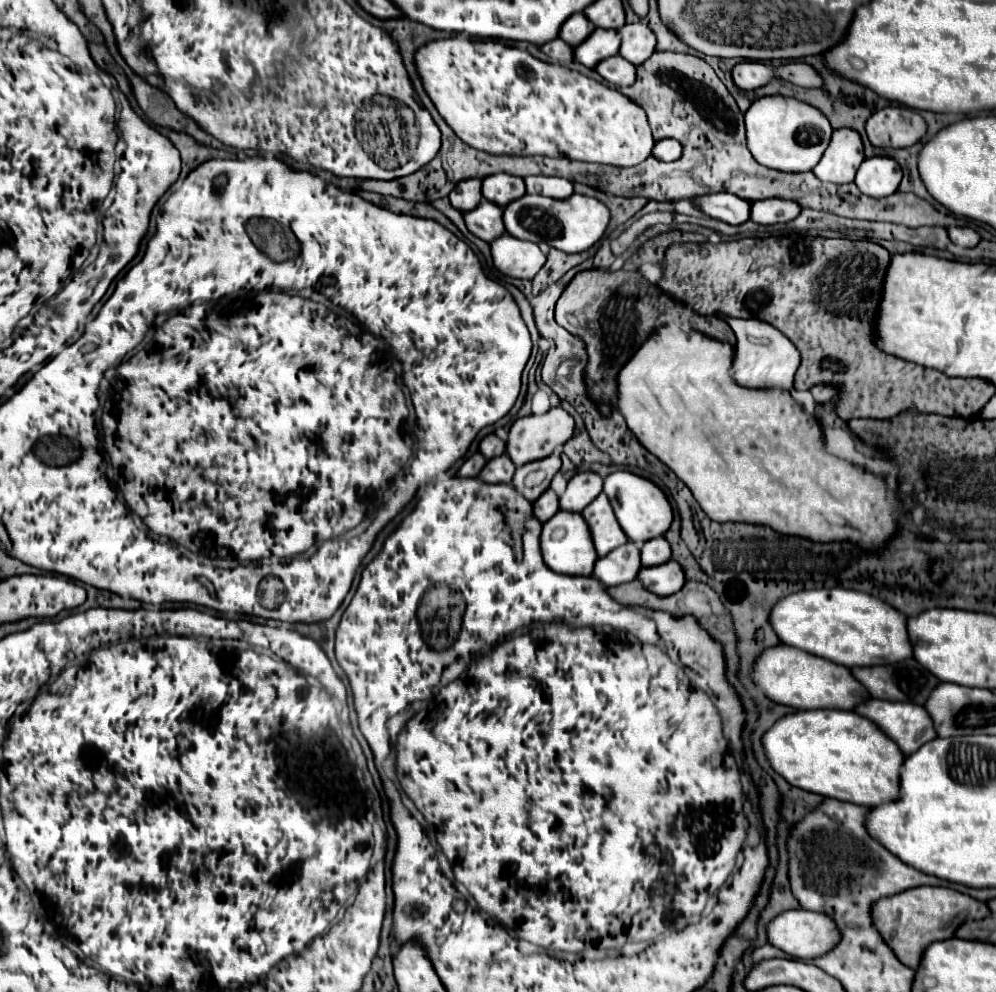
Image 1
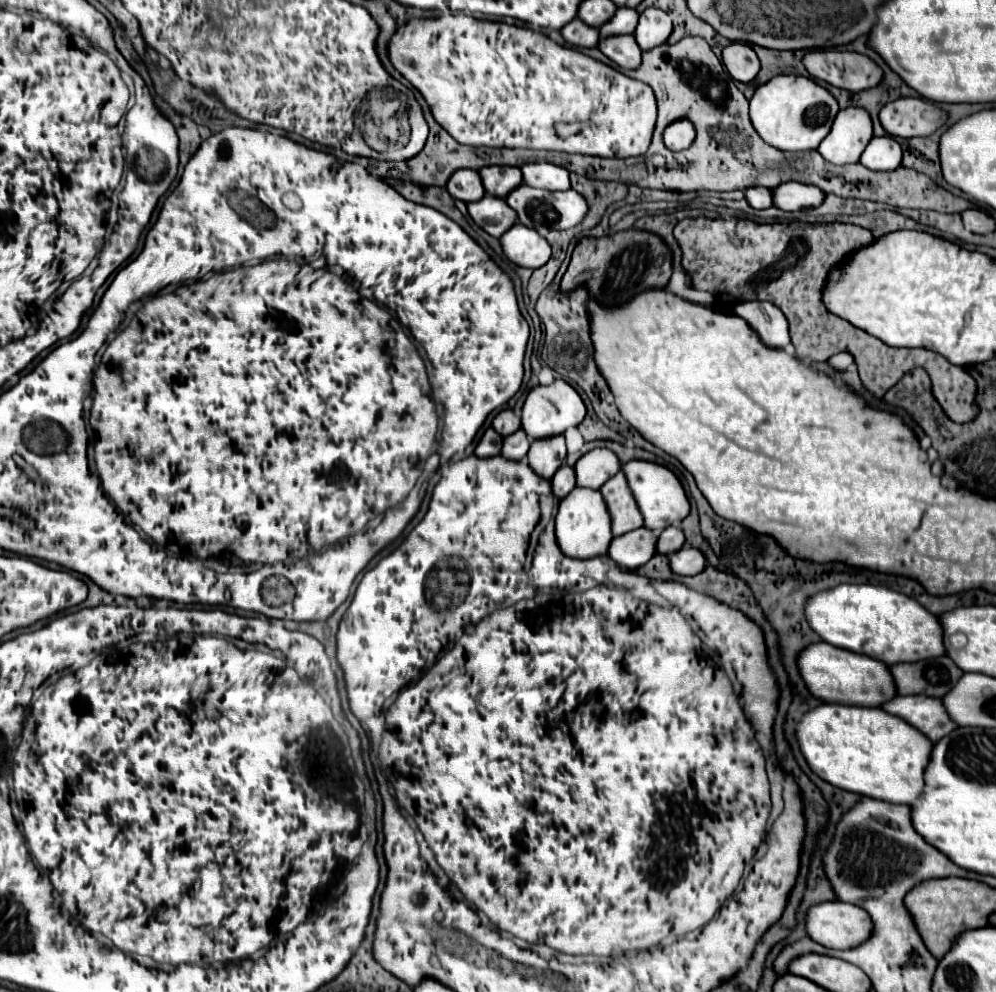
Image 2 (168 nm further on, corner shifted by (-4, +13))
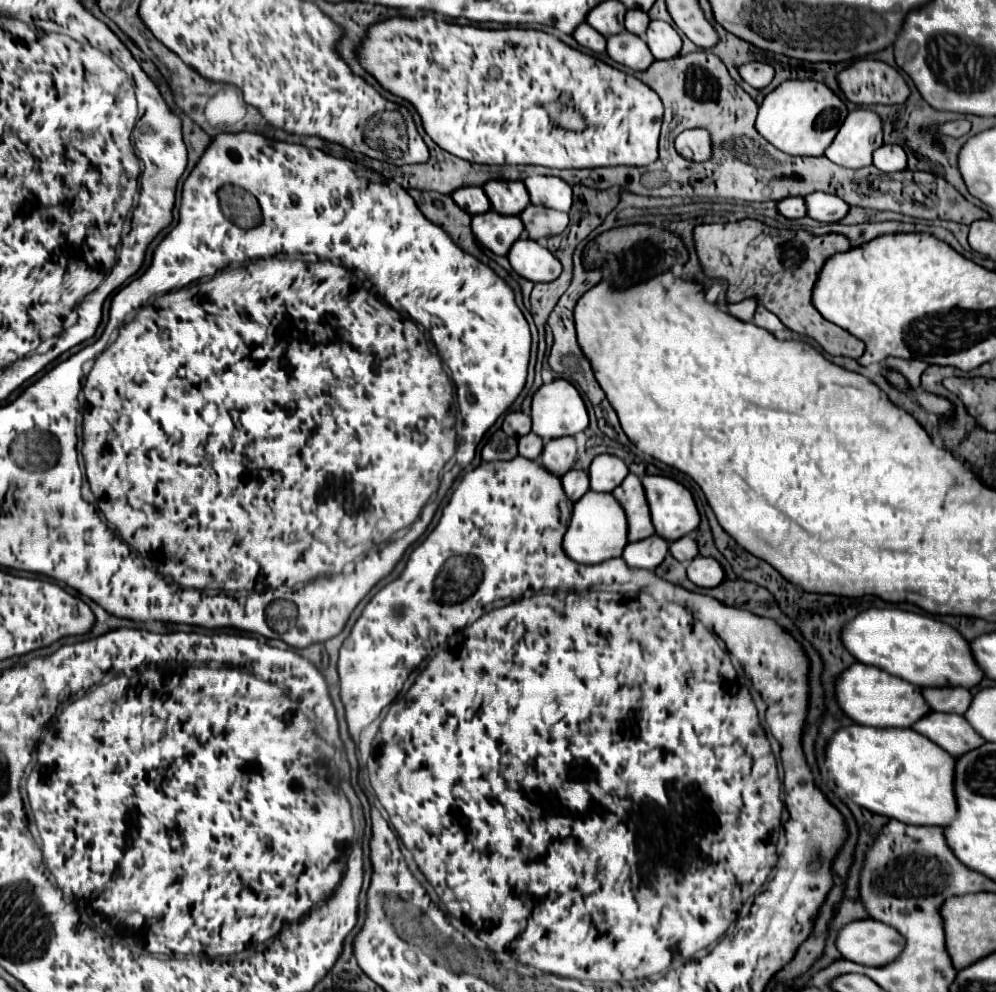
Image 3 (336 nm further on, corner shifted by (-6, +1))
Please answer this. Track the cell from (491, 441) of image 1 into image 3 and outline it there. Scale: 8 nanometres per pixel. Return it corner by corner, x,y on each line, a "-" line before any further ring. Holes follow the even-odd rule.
522,411
508,413
504,419
504,425
502,425
502,429
512,437
522,437
522,435
530,433
530,427
532,427
532,419
530,419
530,415
524,415

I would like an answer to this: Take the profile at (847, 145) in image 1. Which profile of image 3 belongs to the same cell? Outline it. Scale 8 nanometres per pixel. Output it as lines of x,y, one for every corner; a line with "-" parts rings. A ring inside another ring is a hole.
856,109
846,117
824,155
848,169
868,167
872,165
872,153
882,145
882,135
880,115
870,109

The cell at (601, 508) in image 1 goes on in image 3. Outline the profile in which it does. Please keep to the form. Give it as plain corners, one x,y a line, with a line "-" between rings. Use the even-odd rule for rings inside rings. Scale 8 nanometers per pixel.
630,473
612,495
620,501
620,505
626,511
628,517
628,539
630,541
640,541
650,535
654,535
654,525
650,519
650,507
646,501
646,493
642,487
640,477

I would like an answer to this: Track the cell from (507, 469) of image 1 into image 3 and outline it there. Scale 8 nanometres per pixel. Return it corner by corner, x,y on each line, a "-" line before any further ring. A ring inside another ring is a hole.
528,433
518,441
518,453
526,459
538,459
542,453
542,447
544,447
544,441
536,433

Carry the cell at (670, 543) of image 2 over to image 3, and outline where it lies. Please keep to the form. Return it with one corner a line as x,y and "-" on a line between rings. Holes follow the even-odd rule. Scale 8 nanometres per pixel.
686,535
686,537
682,537
682,539
678,539
676,543
670,545
670,553
678,561
692,561
698,555
698,543
692,535

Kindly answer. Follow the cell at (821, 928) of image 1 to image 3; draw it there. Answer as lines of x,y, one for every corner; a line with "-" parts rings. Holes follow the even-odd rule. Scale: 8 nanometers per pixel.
862,919
856,923
848,923
838,935
838,951
844,959
870,965
884,967
904,951
904,937
890,925
874,919

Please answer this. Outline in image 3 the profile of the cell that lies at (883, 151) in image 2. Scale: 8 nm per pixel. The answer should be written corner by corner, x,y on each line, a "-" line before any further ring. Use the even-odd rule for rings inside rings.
882,145
874,151
874,165
888,173
902,171
906,169
906,151
900,145

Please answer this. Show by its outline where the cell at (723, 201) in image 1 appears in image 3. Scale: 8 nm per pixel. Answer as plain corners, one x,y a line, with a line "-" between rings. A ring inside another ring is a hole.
788,197
778,201
778,211
788,219
798,219
806,215
806,201
804,197

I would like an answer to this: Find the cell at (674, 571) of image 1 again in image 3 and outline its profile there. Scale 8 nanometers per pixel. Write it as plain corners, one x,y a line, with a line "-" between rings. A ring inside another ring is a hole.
696,557
688,565
688,577
698,587
716,587
724,581
724,569
712,557

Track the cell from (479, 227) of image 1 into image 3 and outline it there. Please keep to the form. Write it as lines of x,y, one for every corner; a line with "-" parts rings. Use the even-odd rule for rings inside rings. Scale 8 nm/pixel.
486,211
484,215
472,217
472,233
474,237
492,253
506,257
512,243
520,239
524,225
520,217
496,215
496,211

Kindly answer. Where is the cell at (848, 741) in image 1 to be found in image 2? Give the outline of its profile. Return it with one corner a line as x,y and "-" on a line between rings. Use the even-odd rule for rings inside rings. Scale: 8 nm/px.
822,703
800,717
794,735
810,769
844,791
904,805
922,793
922,767
930,759
932,743
880,707

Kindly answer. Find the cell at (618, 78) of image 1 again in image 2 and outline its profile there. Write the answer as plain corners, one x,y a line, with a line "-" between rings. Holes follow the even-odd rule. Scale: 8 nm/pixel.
616,35
610,39
602,39
598,43
598,49
616,65
624,69
636,69
640,65
642,51
634,43
632,35

